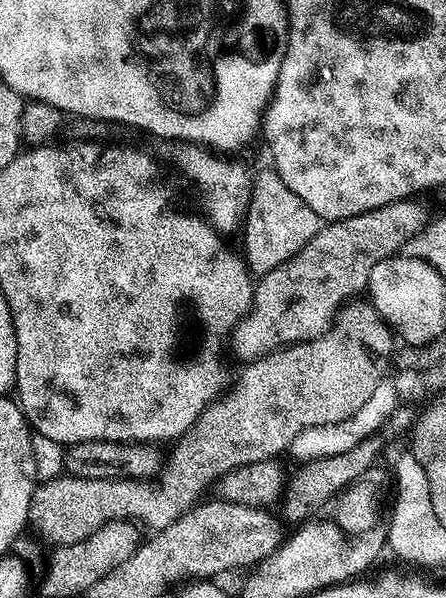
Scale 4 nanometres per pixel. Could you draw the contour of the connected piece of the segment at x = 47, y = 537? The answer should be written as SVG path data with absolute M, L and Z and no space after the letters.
M352 300L343 307L336 315L334 323L324 334L316 339L310 339L308 342L299 342L296 345L286 346L283 349L276 350L272 354L268 354L264 358L258 358L255 362L249 362L243 367L244 371L236 378L236 383L229 385L224 393L220 395L216 401L210 403L208 407L200 413L198 420L194 420L192 427L181 436L175 439L174 445L171 447L172 455L167 455L166 461L163 463L162 469L156 480L137 480L135 478L111 478L110 480L94 480L93 478L73 478L71 476L63 476L64 478L52 478L49 482L41 481L36 487L36 491L32 494L30 500L30 512L28 513L28 526L38 537L44 542L49 542L49 547L69 546L70 544L78 544L78 540L86 540L86 536L94 536L94 532L98 532L98 528L105 526L107 522L122 522L131 520L137 524L149 526L149 531L155 532L166 528L170 524L174 524L174 520L178 520L178 516L182 516L187 510L191 510L193 506L201 501L204 489L208 485L219 483L224 475L232 470L237 470L243 466L250 464L258 464L269 460L279 459L280 453L287 451L292 445L294 436L298 436L298 432L302 432L302 428L318 428L326 424L338 424L342 420L350 420L350 416L354 416L354 412L358 412L358 408L362 408L362 404L366 404L366 400L370 400L370 396L374 392L374 388L378 388L380 382L385 381L384 374L390 370L390 363L394 358L394 341L393 331L389 325L379 316L379 312L375 310L371 302L368 300Z

